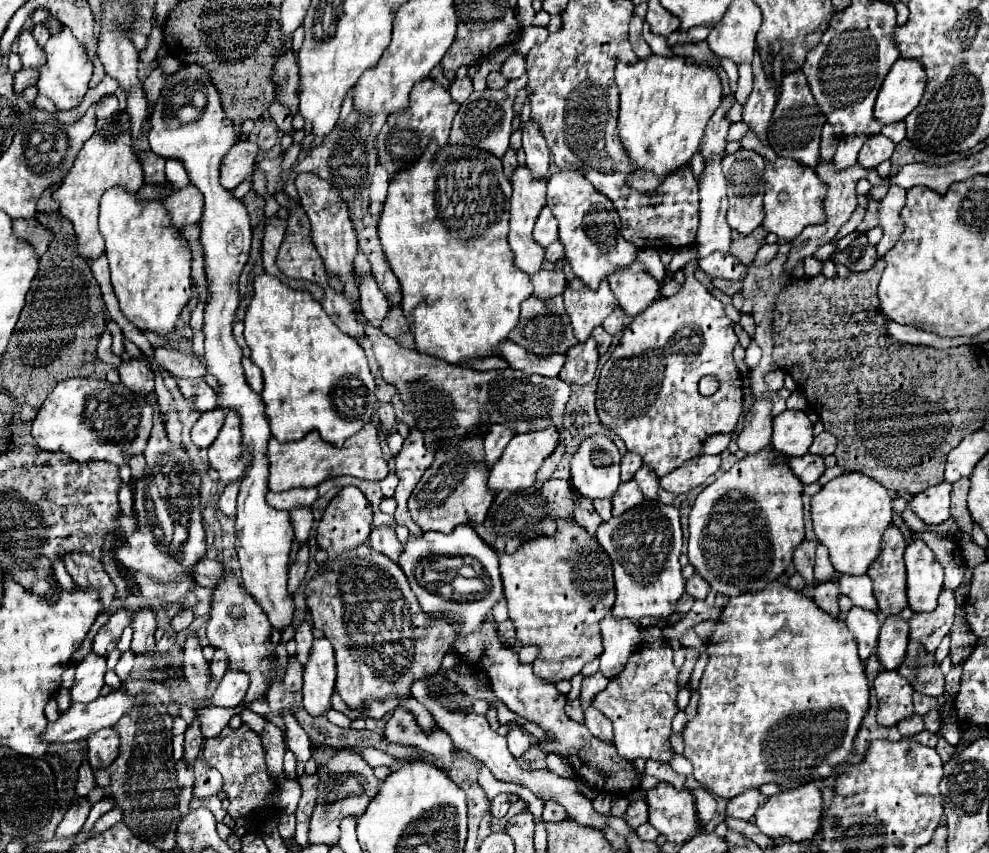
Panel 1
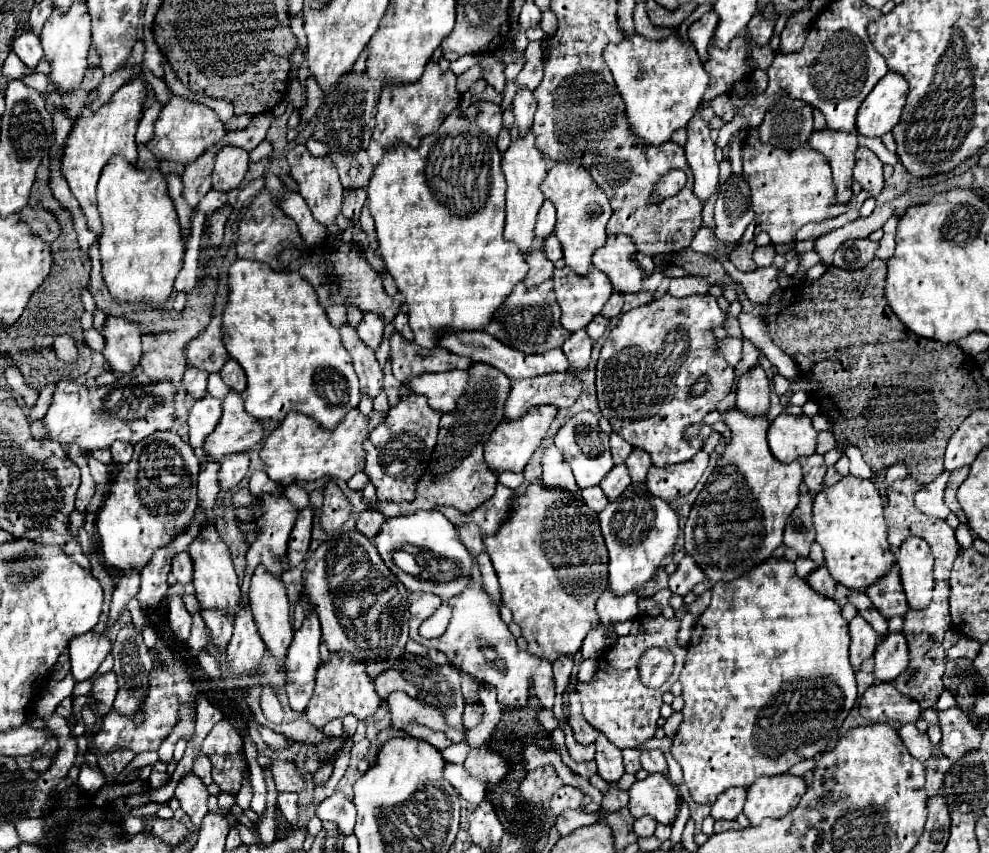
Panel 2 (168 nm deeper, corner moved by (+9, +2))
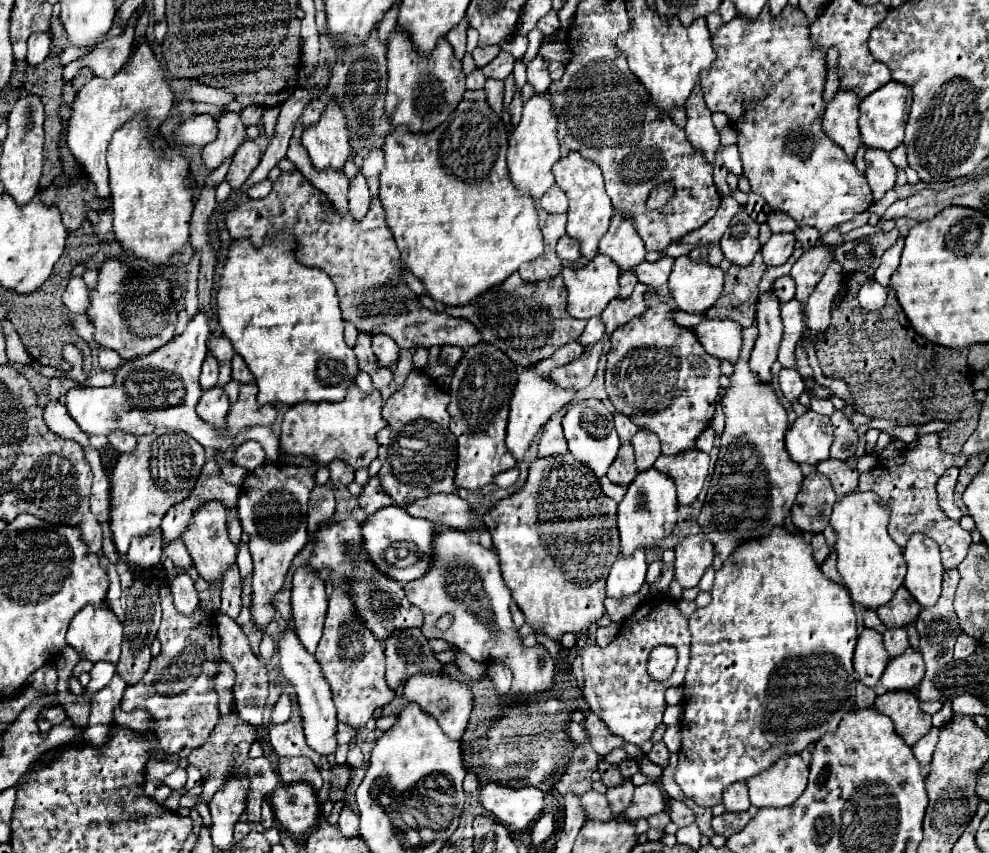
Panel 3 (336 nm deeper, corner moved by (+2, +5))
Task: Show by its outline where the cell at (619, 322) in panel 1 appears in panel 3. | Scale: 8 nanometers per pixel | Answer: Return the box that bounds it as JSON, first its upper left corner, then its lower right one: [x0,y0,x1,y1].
[618,275,636,299]

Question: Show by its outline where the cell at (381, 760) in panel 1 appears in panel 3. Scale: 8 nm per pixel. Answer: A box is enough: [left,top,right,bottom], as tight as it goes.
[216,613,268,727]

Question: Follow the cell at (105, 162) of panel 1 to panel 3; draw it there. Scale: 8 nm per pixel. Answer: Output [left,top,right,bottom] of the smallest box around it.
[68,39,174,207]

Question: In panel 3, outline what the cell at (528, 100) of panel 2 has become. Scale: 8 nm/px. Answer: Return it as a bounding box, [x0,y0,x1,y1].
[528,57,550,93]

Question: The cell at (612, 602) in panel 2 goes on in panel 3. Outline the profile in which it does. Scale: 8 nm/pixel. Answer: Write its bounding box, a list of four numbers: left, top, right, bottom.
[606,551,646,599]

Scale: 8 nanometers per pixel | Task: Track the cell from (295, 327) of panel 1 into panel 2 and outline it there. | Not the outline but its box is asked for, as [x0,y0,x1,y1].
[223,260,359,430]

